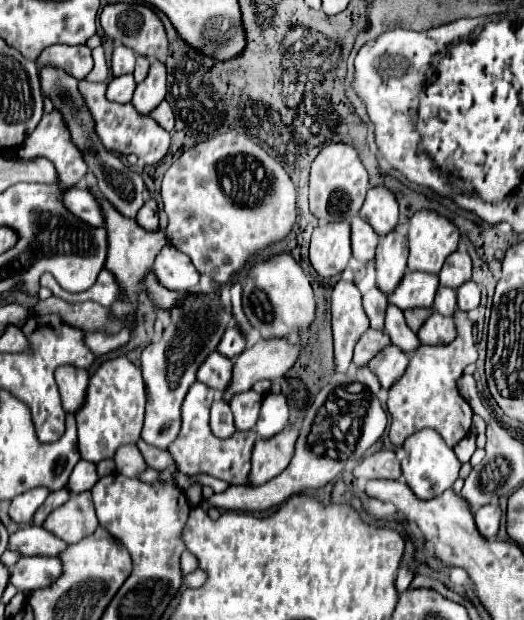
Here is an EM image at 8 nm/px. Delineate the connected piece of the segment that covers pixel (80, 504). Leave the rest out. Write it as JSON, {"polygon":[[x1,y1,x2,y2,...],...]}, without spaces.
{"polygon":[[90,490,72,494,70,500,62,506,56,508,42,524,44,530,52,532,66,544,80,542,82,538,94,534,98,528,98,518,92,506,92,496]]}

